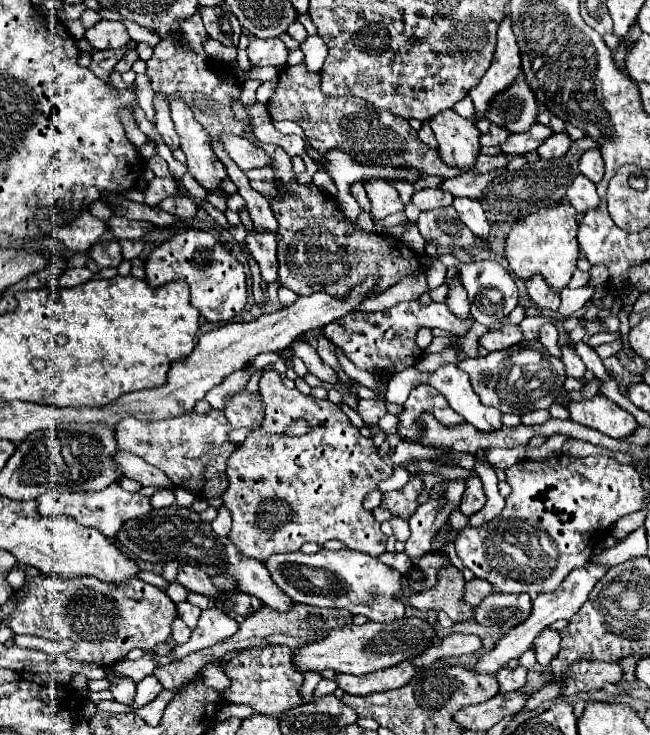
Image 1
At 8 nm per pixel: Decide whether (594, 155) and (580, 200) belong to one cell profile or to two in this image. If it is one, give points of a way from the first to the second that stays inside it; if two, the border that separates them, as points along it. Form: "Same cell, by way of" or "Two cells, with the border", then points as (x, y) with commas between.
Two cells, with the border (579, 173), (582, 173), (584, 174), (584, 176), (587, 176), (596, 185)

